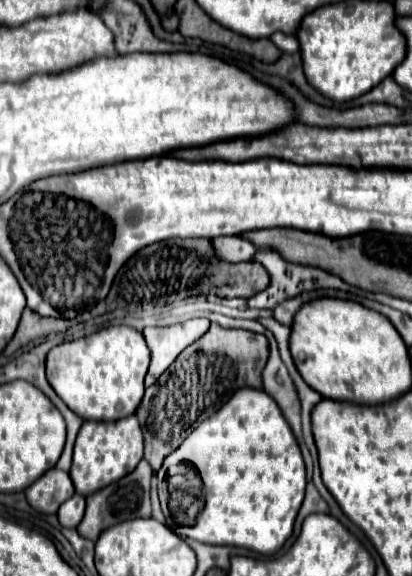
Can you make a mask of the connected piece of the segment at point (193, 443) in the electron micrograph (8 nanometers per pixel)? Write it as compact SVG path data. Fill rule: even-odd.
M242 387L220 411L204 419L184 439L184 443L164 459L164 465L158 477L166 479L168 469L182 461L192 463L198 475L202 477L204 509L192 527L170 523L174 533L178 533L180 537L196 539L200 543L208 543L208 545L244 547L244 549L258 551L262 555L272 555L292 535L292 527L304 499L306 469L304 469L300 447L292 435L292 429L288 427L288 423L284 421L280 413L280 407L276 405L276 401L272 401L272 397L268 397L268 393L252 389L252 387Z

